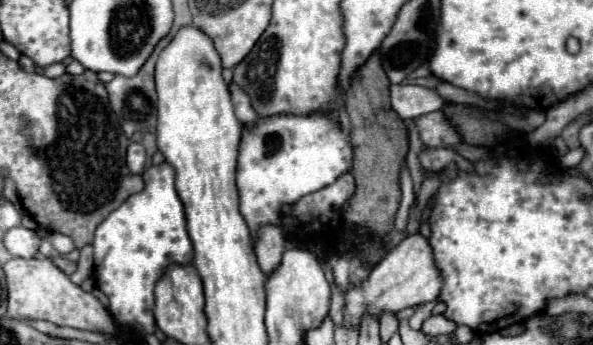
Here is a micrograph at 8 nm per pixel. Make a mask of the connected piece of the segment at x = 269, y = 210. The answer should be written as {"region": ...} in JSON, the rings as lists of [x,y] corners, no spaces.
{"region":[[[231,84],[231,100],[235,116],[245,126],[237,160],[236,185],[239,188],[241,214],[251,234],[261,222],[281,224],[281,206],[293,204],[297,198],[317,192],[333,184],[341,174],[351,170],[353,150],[347,132],[325,114],[315,116],[273,116],[257,118],[249,106],[249,98]]]}

